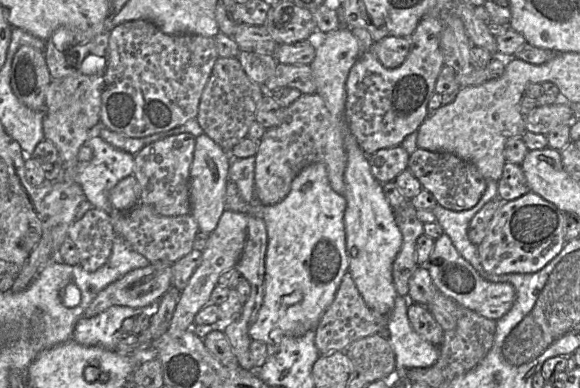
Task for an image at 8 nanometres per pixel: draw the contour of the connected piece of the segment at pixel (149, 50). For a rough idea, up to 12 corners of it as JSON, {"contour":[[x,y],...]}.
{"contour":[[149,20],[109,35],[100,124],[143,138],[195,119],[213,37]]}

